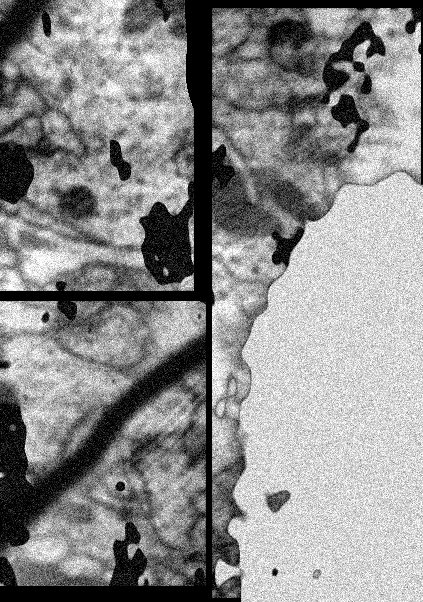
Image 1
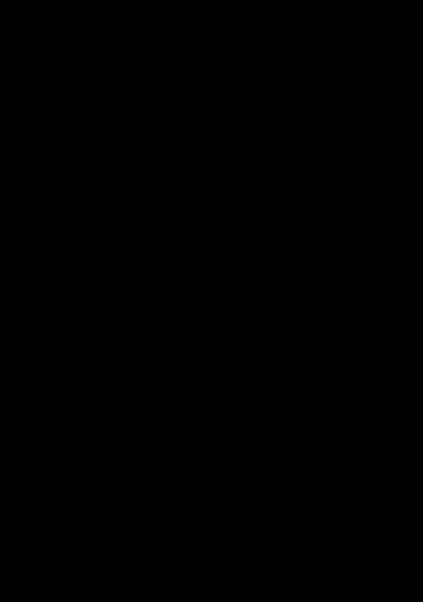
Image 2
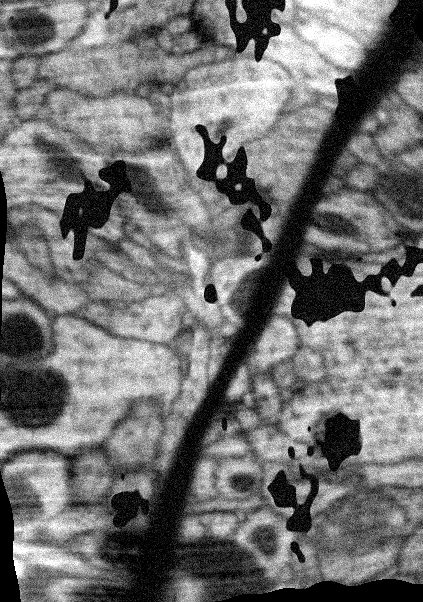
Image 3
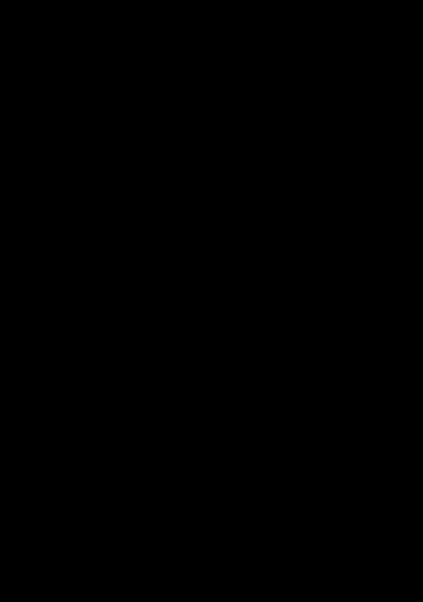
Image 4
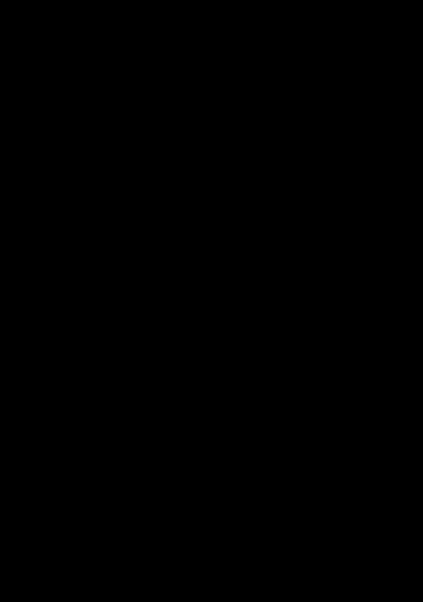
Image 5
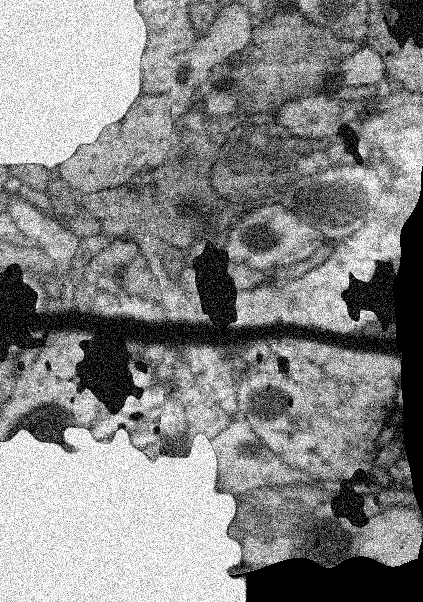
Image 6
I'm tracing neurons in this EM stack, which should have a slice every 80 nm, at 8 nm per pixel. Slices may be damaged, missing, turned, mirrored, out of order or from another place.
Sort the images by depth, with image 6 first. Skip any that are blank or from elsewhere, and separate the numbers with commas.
6, 3, 1

